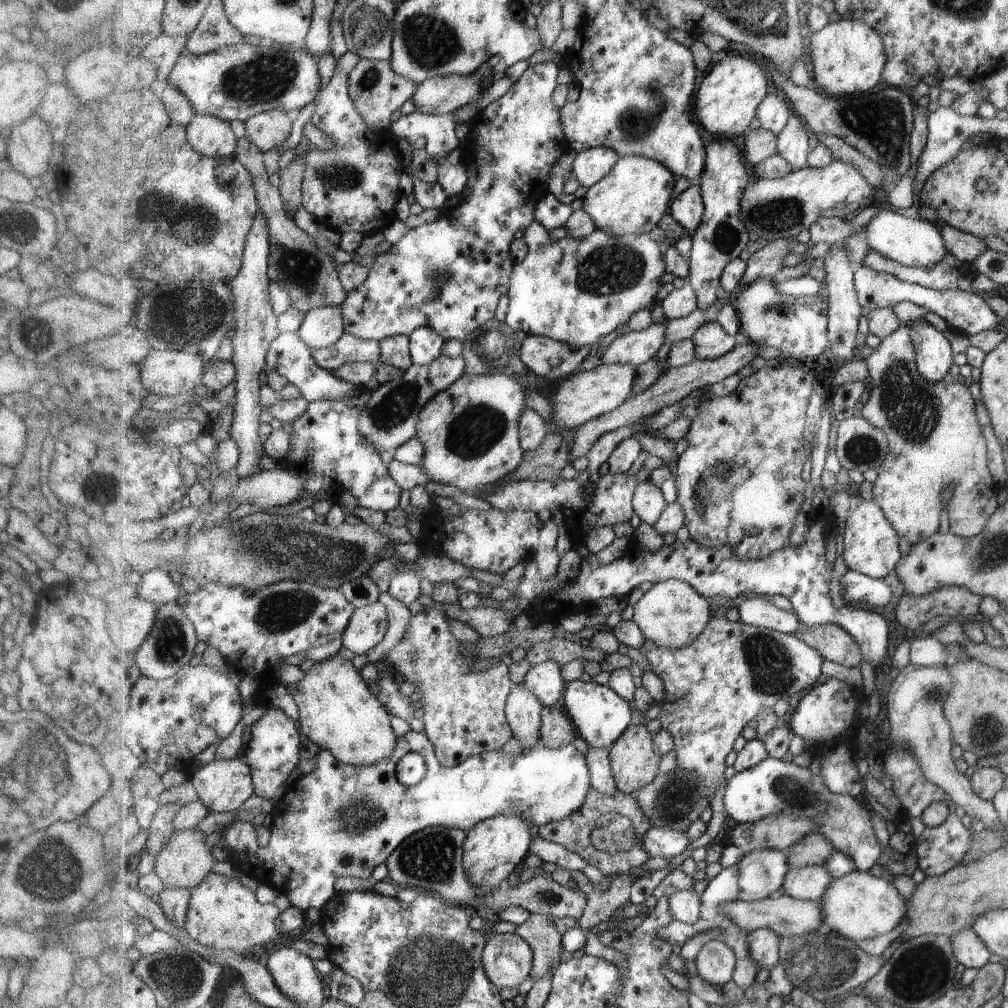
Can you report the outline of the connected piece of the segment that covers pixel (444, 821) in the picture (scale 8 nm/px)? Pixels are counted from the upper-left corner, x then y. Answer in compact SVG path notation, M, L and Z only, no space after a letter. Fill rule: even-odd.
M413 730L398 738L398 746L390 758L383 758L377 764L354 766L338 762L329 750L320 750L315 757L315 769L310 774L294 779L281 801L274 805L269 816L272 837L265 848L257 840L256 826L243 820L237 820L229 828L221 830L218 842L218 846L229 854L229 858L245 875L254 877L260 884L271 884L291 900L293 907L301 911L309 908L321 911L336 896L335 886L341 878L372 877L373 870L386 863L407 838L428 827L445 826L469 833L479 822L499 814L515 814L527 820L533 828L540 828L549 822L564 820L582 809L592 788L586 756L573 744L555 749L546 746L542 739L537 746L525 748L523 742L514 737L503 749L471 756L455 767L443 766L427 734ZM409 752L423 754L430 766L425 780L413 786L405 786L397 778L397 764Z

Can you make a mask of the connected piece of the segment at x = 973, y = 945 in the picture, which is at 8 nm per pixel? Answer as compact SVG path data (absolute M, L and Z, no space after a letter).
M971 927L963 928L959 934L951 936L950 939L956 960L962 968L979 970L989 963L992 953Z

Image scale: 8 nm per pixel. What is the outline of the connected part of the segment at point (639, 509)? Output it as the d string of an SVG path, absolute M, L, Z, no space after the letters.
M645 480L639 484L638 490L635 490L634 513L641 522L654 526L663 512L667 510L668 503L666 495L659 486L655 486L651 480Z

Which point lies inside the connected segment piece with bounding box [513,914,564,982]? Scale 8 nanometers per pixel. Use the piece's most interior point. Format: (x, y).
(541, 931)

